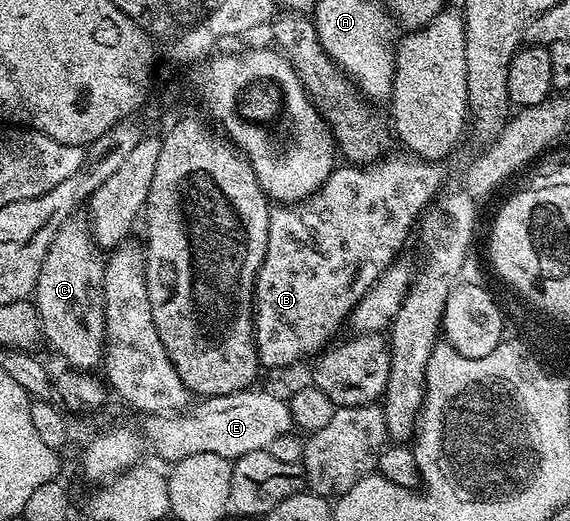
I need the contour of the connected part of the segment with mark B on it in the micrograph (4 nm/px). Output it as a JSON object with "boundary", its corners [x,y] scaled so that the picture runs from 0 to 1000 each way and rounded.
{"boundary":[[[696,299],[691,307],[684,303],[670,303],[660,315],[646,319],[598,319],[586,321],[582,334],[570,345],[568,357],[561,365],[549,370],[540,384],[533,386],[526,395],[521,392],[495,392],[472,401],[472,447],[468,449],[468,488],[461,495],[461,503],[454,511],[454,526],[451,528],[451,547],[444,551],[444,574],[447,578],[447,597],[444,601],[444,647],[451,658],[451,689],[456,704],[482,706],[495,710],[509,699],[519,699],[533,693],[535,683],[554,685],[558,678],[570,672],[586,658],[591,635],[598,628],[607,628],[609,616],[614,612],[618,599],[623,595],[626,582],[653,553],[653,545],[665,534],[668,526],[693,499],[705,489],[704,474],[711,468],[711,459],[718,453],[718,436],[733,428],[735,417],[754,397],[760,374],[767,369],[767,359],[774,353],[781,330],[772,313],[767,311],[728,311],[732,315],[716,315],[707,301]]]}

